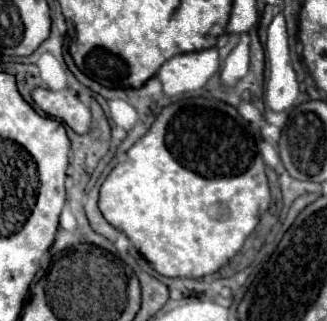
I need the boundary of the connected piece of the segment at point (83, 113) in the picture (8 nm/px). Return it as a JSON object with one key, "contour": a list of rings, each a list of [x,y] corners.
{"contour":[[[35,89],[31,93],[33,101],[39,105],[41,111],[45,111],[49,117],[61,119],[67,123],[77,135],[83,135],[89,131],[91,125],[91,111],[87,105],[79,101],[79,97],[69,91],[51,91],[51,89]]]}

